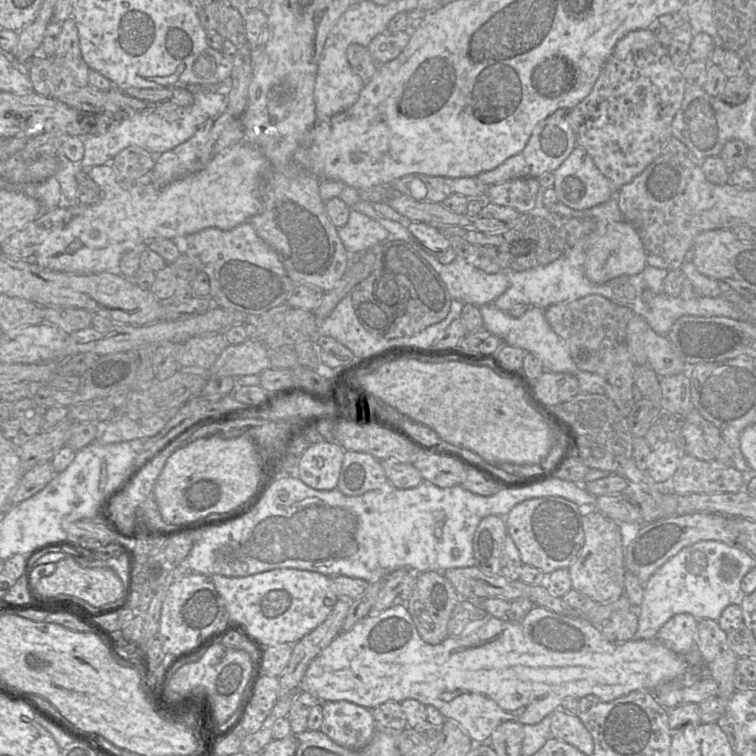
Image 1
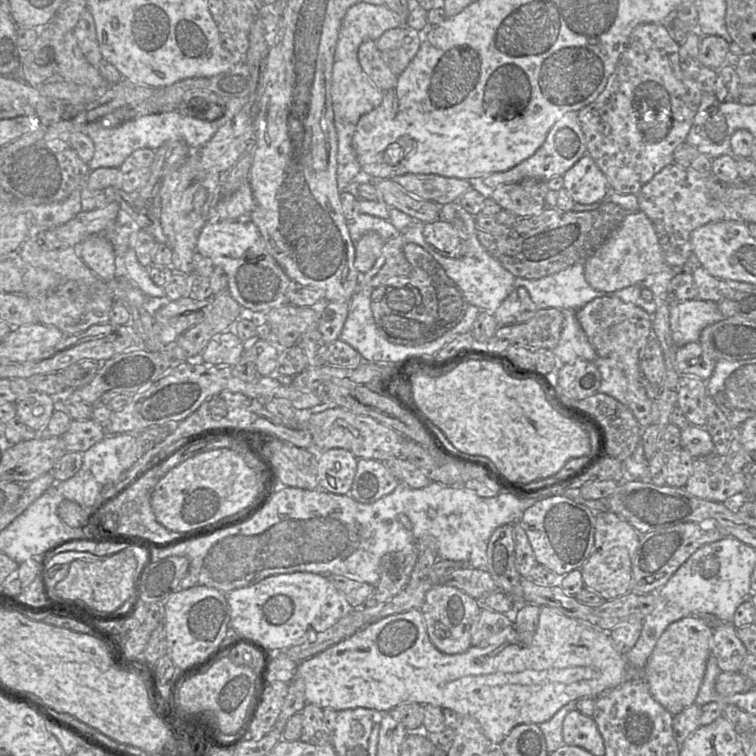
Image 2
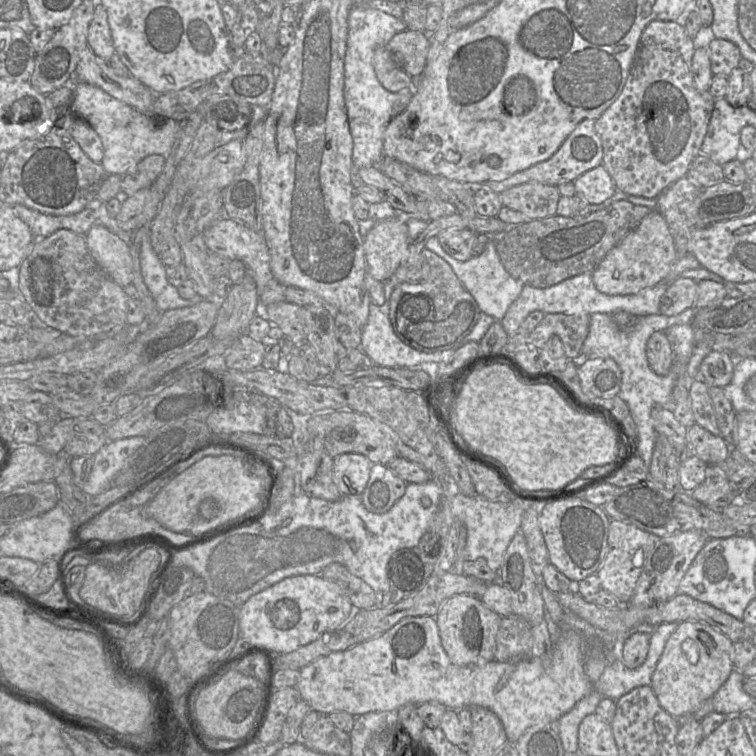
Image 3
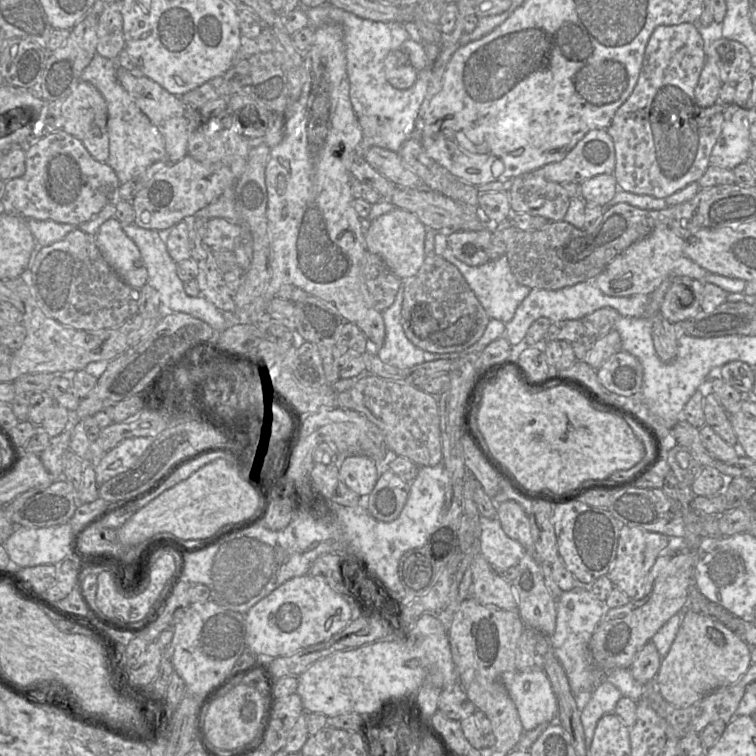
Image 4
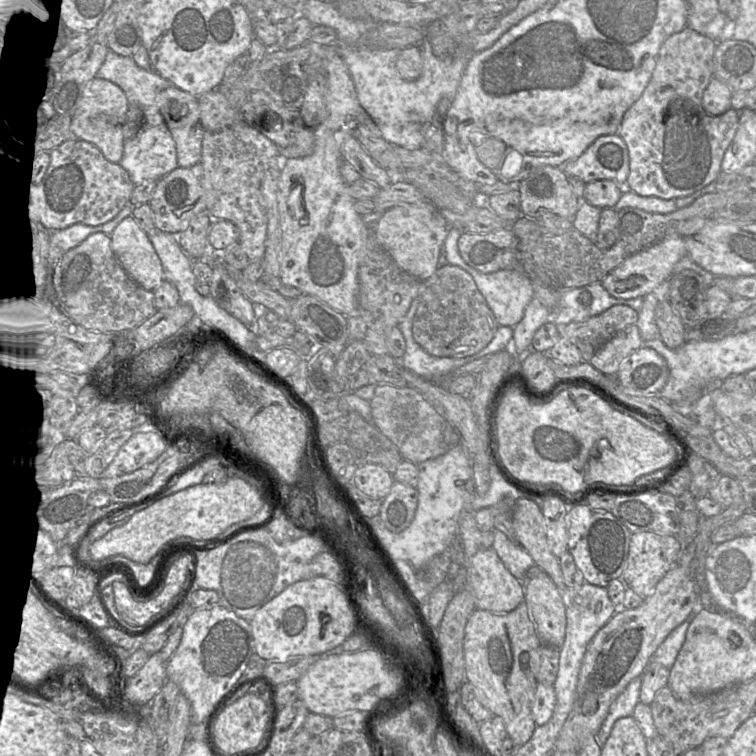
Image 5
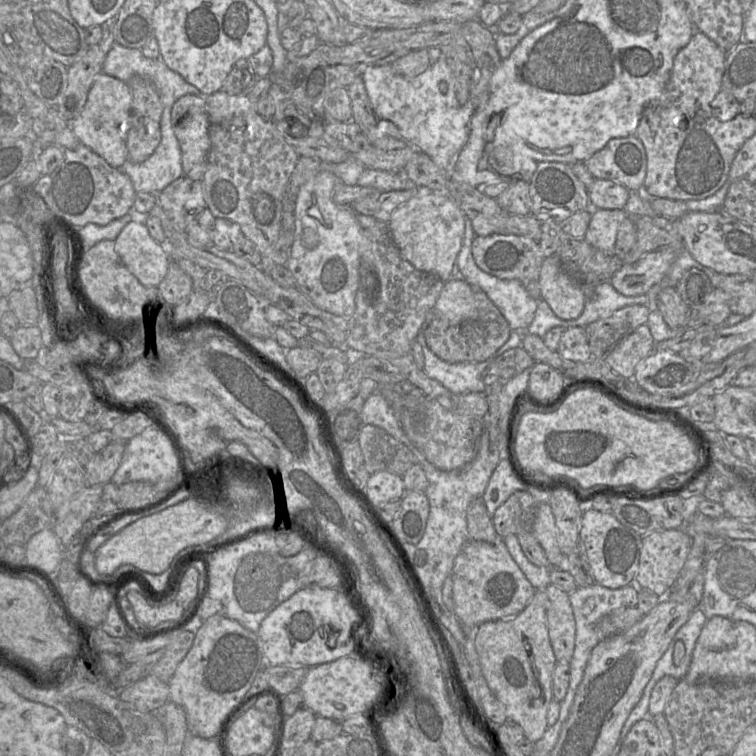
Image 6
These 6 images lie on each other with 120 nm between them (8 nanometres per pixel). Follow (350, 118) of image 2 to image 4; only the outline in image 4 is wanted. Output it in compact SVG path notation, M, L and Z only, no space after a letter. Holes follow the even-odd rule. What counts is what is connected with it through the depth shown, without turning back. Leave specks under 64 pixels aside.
M329 3L304 9L313 29L327 24L338 24L343 29L349 95L363 133L359 152L377 146L398 153L418 128L419 113L432 75L428 59L427 66L418 72L416 83L411 88L396 89L386 79L384 60L390 51L400 49L403 42L410 38L403 24L363 19Z

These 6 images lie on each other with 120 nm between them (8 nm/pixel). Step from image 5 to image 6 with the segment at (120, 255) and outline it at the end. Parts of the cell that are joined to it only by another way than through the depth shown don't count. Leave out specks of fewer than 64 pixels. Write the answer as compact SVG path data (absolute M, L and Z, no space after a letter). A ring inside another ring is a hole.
M142 221L129 222L114 240L114 249L126 269L147 288L157 288L170 264L169 247L160 245L149 235Z

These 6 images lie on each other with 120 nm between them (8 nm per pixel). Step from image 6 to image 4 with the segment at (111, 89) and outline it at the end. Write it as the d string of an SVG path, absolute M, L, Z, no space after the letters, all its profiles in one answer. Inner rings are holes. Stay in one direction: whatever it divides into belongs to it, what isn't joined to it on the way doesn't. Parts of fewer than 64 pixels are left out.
M80 80L71 94L63 101L61 128L79 139L90 155L106 163L109 157L109 136L107 131L107 104L101 93L89 82Z

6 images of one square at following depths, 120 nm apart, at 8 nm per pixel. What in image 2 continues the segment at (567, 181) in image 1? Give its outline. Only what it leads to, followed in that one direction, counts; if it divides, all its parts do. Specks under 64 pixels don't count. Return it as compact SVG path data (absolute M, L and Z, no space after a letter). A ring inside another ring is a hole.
M585 154L564 174L564 189L577 204L607 201L611 186L594 159Z

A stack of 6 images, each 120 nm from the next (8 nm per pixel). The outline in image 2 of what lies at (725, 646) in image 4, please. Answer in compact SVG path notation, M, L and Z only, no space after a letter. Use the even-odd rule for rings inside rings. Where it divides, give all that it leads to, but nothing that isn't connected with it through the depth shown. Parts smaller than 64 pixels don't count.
M687 617L667 627L643 670L652 697L672 716L695 704L711 656L713 629L701 618Z

